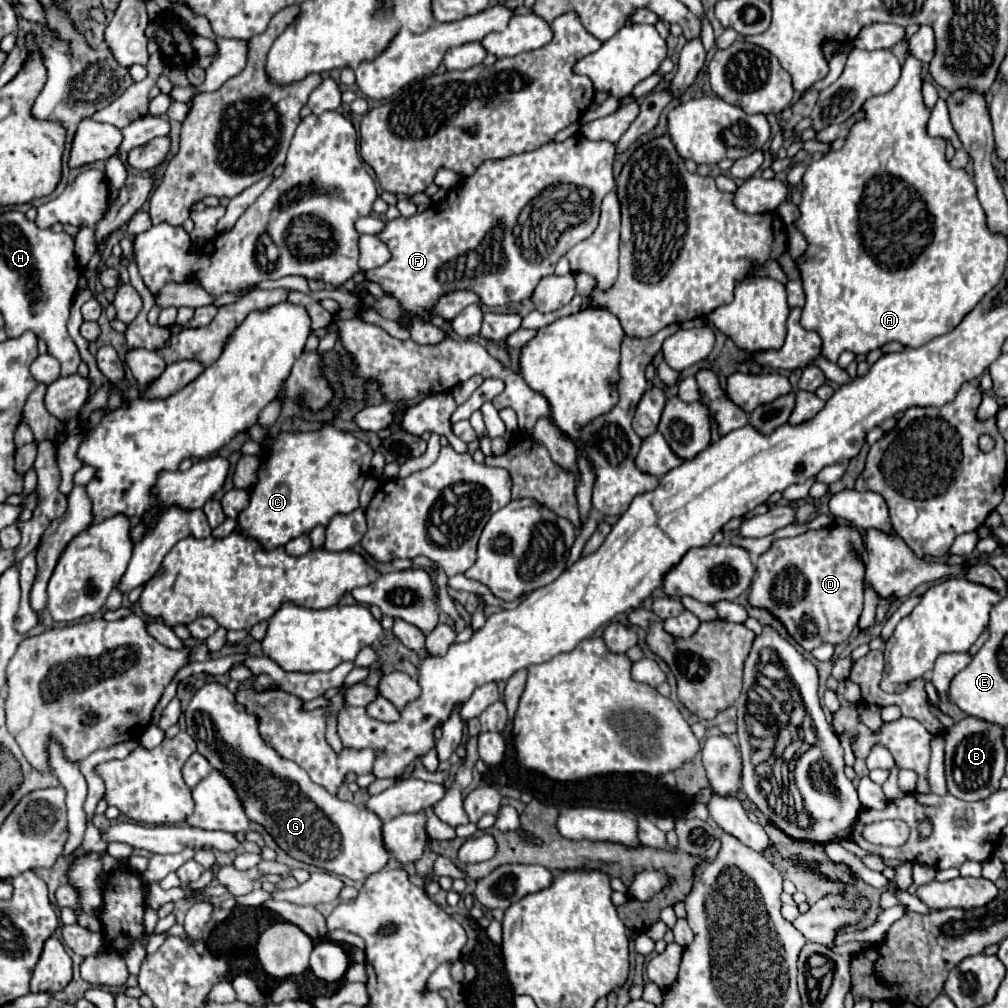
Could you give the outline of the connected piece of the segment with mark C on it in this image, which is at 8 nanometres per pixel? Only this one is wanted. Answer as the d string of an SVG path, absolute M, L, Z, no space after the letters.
M332 425L320 431L278 433L256 471L256 483L248 491L250 499L246 509L238 515L236 533L258 541L262 549L270 551L312 531L316 525L326 527L338 513L352 513L358 509L362 483L370 477L370 459L372 449L364 441Z

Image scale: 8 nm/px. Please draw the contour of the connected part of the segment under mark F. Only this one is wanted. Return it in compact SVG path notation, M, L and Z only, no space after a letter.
M574 135L562 143L548 143L540 149L512 155L510 159L486 161L474 175L450 189L446 201L434 203L412 217L386 221L384 229L376 237L384 241L392 257L382 267L366 271L366 279L380 283L386 293L400 301L408 315L420 315L424 321L438 327L444 327L444 323L434 315L432 307L442 295L452 291L470 289L484 305L504 305L528 299L540 279L554 273L558 259L596 231L602 199L614 189L614 153L616 147L612 143L590 141Z

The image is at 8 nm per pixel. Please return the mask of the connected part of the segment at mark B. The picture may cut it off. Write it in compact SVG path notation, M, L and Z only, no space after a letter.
M966 717L954 727L946 729L946 779L948 793L962 801L978 801L990 797L998 791L1000 779L1006 765L1006 749L1002 747L1002 727L990 725L986 721Z

